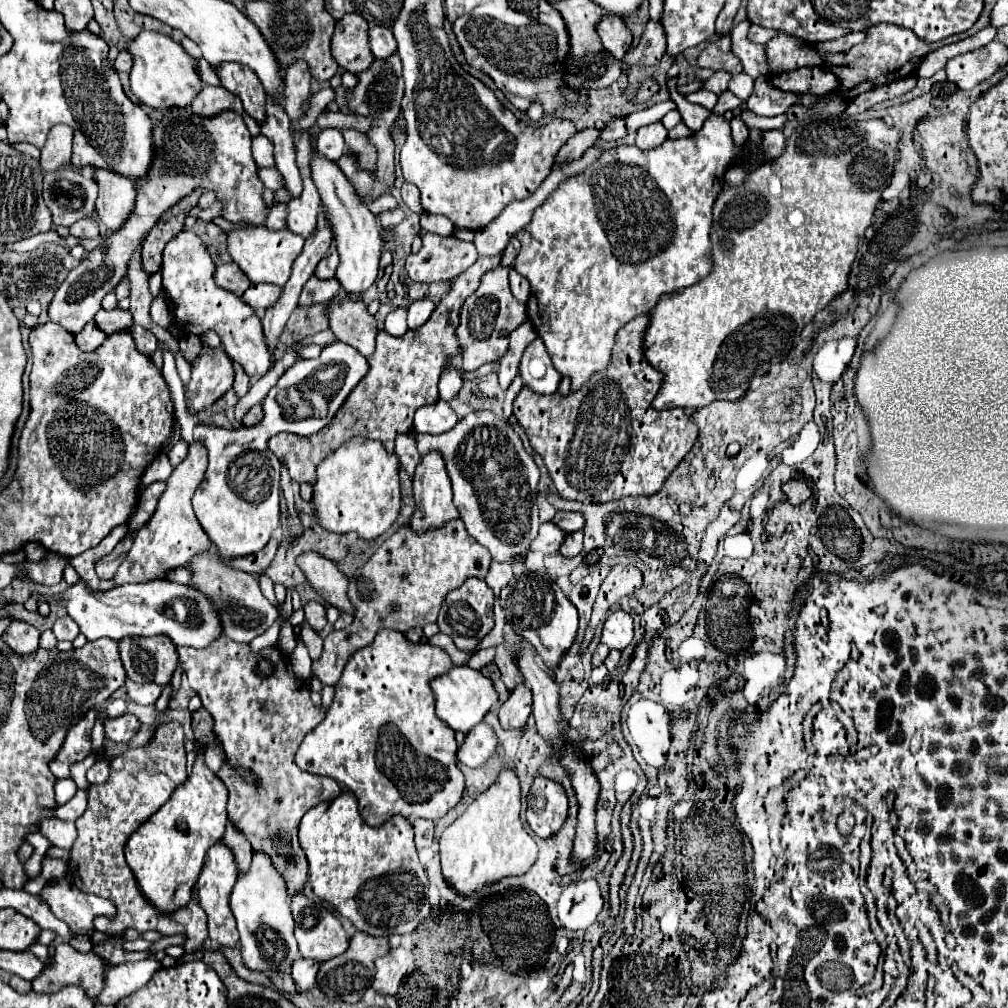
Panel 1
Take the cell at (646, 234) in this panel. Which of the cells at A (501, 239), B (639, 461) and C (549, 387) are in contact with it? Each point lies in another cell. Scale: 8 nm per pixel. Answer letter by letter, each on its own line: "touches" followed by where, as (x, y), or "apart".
A: touches (555, 189)
B: touches (611, 352)
C: touches (549, 356)

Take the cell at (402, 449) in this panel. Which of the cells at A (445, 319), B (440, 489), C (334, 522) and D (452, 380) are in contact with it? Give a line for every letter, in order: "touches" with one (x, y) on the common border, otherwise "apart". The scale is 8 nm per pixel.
A: touches (397, 437)
B: touches (415, 467)
C: touches (398, 460)
D: apart

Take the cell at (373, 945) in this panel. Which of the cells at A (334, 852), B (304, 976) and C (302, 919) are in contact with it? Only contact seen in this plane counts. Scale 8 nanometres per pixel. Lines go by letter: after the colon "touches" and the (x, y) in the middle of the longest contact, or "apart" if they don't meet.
A: touches (372, 934)
B: touches (317, 973)
C: touches (339, 954)

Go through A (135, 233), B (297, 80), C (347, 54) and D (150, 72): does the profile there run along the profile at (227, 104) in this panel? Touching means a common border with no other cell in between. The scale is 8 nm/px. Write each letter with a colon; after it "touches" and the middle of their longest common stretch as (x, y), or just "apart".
A: touches (214, 114)
B: apart
C: apart
D: touches (197, 95)

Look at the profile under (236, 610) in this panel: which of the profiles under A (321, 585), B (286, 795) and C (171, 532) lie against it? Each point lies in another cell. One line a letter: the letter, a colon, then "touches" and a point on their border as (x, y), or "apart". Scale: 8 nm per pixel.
A: apart
B: touches (235, 640)
C: touches (195, 555)

